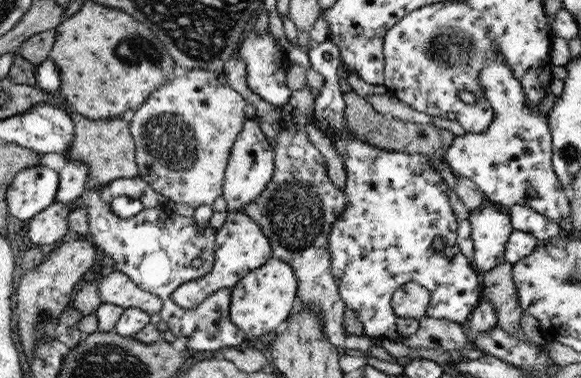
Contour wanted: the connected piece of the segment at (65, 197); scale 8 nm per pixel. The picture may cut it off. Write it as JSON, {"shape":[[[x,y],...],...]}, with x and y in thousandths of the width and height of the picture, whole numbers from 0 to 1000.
{"shape":[[[114,415],[112,437],[102,458],[102,497],[95,532],[124,537],[138,524],[139,508],[150,492],[150,471],[153,471],[153,442],[143,426]]]}

